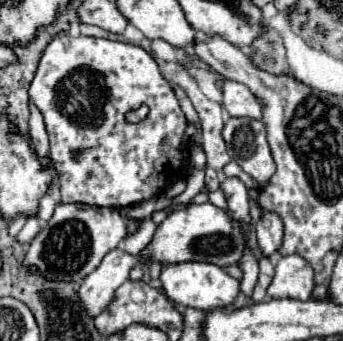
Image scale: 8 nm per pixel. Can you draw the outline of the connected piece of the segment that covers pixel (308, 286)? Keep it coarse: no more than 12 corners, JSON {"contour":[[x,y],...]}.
{"contour":[[299,254],[281,256],[271,298],[309,300],[313,270]]}

